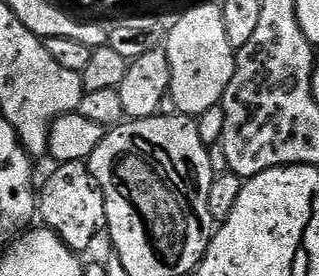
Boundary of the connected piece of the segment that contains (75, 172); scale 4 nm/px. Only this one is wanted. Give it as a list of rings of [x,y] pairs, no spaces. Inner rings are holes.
[[[83,160],[58,164],[38,194],[38,214],[47,227],[53,229],[71,249],[84,252],[98,232],[106,226],[103,194],[94,183],[89,165]]]

